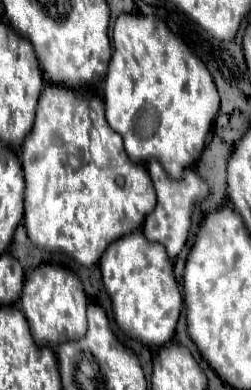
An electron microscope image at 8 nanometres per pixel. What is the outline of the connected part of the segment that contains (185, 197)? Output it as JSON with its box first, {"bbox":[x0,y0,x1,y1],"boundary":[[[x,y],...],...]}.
{"bbox":[143,161,209,259],"boundary":[[[151,161],[147,165],[147,169],[149,169],[149,175],[151,175],[153,185],[155,185],[157,207],[153,209],[153,213],[149,213],[145,217],[143,233],[149,241],[161,243],[167,249],[169,257],[175,259],[185,245],[187,231],[189,231],[189,225],[191,225],[193,205],[209,195],[209,185],[193,169],[187,169],[187,173],[183,173],[183,181],[171,181],[171,177],[167,177],[167,173],[163,173],[163,165],[159,165],[159,161]]]}

